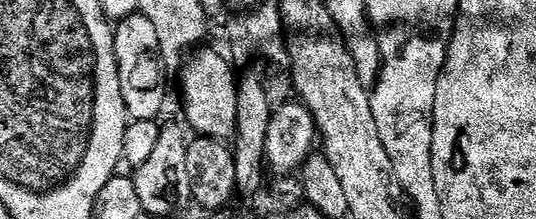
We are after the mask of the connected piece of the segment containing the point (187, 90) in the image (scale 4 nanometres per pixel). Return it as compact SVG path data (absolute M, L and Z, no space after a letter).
M197 48L186 57L180 71L181 94L185 97L185 118L188 129L202 138L228 143L237 136L239 120L239 74L232 61L217 50Z

